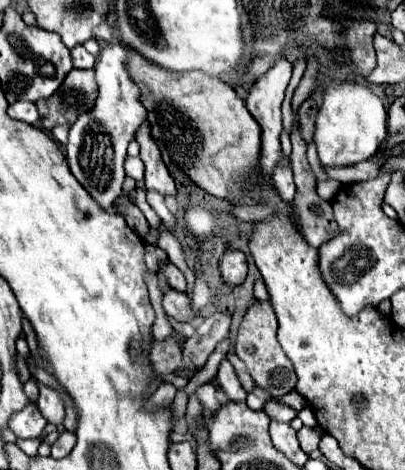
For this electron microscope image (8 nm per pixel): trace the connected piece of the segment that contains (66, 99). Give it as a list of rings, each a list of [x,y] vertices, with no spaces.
[[[73,69],[59,91],[49,99],[39,99],[37,111],[41,125],[51,131],[55,125],[73,125],[77,115],[91,111],[97,99],[97,83],[93,69]]]

